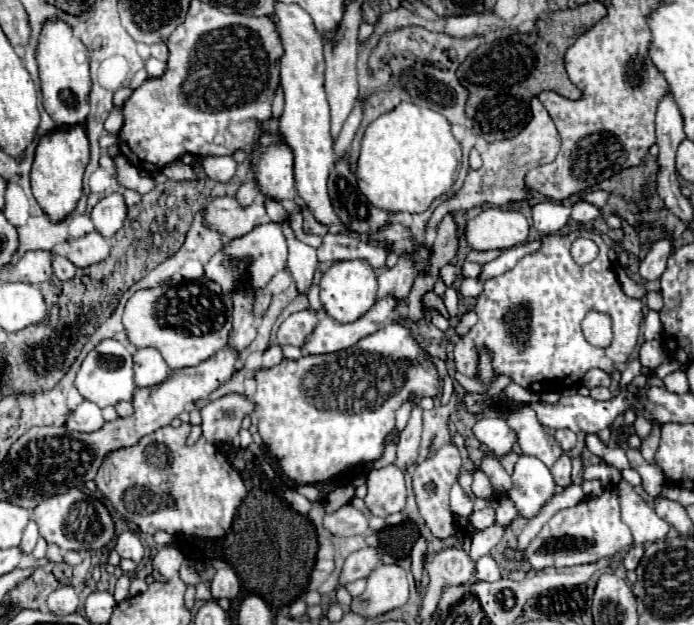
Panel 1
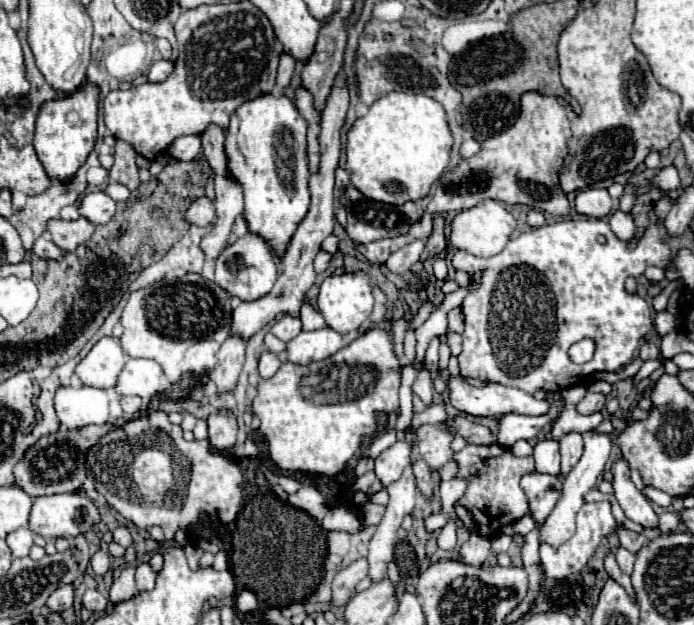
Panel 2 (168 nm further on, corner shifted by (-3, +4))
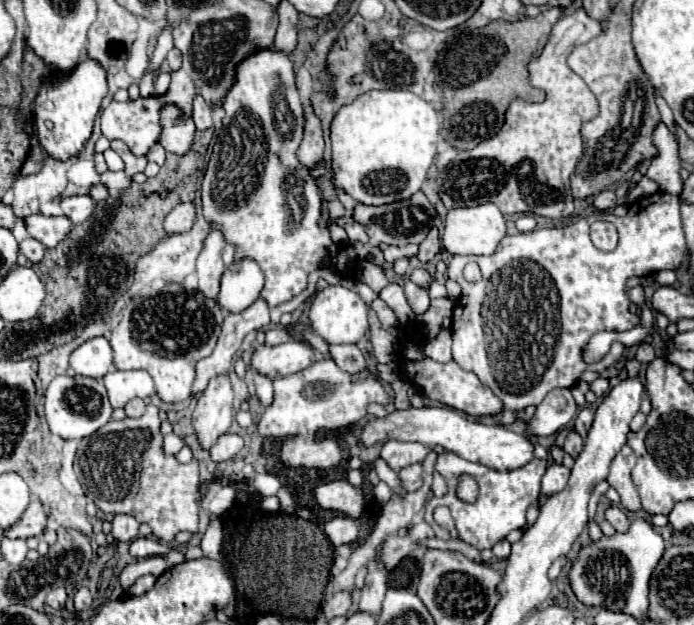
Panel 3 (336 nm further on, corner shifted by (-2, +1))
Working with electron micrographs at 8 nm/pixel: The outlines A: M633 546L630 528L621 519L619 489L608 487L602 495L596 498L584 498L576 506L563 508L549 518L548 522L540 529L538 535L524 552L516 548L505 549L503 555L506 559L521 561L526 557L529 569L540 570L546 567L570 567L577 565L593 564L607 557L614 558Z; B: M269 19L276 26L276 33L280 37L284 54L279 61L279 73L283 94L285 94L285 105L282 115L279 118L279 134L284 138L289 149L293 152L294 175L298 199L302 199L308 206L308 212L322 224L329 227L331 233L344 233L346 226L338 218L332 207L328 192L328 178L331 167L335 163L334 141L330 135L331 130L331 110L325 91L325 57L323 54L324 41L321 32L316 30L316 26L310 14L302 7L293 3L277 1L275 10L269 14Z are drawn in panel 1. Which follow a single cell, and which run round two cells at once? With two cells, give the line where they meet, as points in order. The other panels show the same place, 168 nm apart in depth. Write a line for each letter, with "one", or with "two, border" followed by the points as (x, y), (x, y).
A: one
B: one

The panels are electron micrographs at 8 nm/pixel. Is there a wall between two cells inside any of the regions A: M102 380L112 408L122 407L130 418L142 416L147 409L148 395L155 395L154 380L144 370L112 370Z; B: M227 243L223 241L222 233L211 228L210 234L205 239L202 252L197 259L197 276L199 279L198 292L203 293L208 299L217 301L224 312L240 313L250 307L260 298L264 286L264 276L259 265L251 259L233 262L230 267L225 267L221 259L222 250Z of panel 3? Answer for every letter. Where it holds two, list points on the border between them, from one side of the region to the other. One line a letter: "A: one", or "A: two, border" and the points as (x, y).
A: two, border (147, 401), (141, 397), (135, 397), (122, 407)
B: two, border (227, 267), (222, 273), (217, 300)

